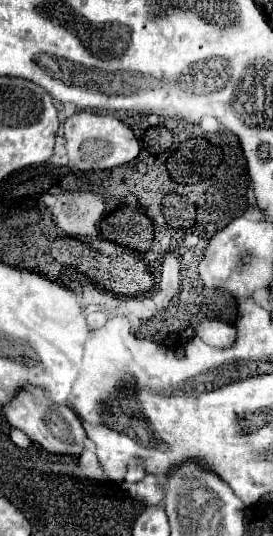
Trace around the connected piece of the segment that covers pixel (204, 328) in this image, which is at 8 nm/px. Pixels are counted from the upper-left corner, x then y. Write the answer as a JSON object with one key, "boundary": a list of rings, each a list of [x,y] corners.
{"boundary":[[[202,321],[196,327],[196,335],[206,343],[212,345],[216,349],[224,349],[228,345],[232,345],[232,341],[236,339],[236,327],[228,325],[224,321]]]}

